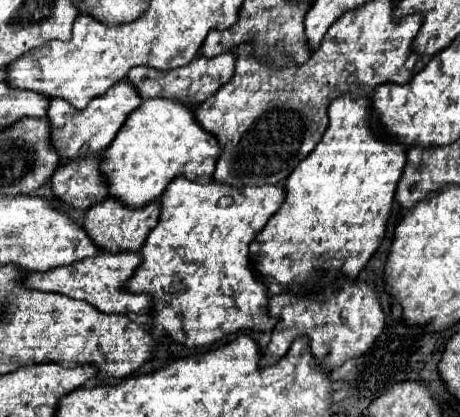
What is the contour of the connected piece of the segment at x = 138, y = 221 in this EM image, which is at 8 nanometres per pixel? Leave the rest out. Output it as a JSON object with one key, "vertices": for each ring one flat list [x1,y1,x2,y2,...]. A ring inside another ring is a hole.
{"vertices":[[108,197,102,203,98,203,86,211,86,219,84,219,82,227,90,235,92,243,98,245,102,251,110,251,110,253,132,251,132,253,136,253,144,245,152,227,158,223,158,217,160,217,158,201,152,201,150,205,146,205,142,209,130,209,122,203,118,203,116,199]]}

